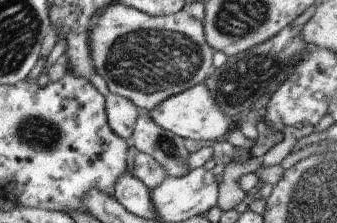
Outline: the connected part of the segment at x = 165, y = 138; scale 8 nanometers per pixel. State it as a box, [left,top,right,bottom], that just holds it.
[129,110,189,179]

